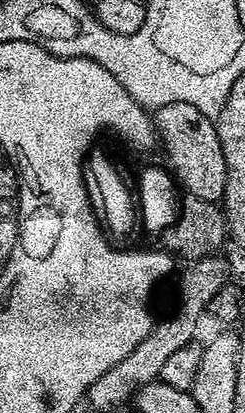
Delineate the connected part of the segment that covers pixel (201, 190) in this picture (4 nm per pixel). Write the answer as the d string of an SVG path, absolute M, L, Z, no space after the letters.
M167 103L152 114L153 126L157 128L159 145L165 148L165 157L178 186L185 193L199 199L220 202L227 183L227 163L223 159L223 147L219 147L219 135L214 118L191 107L191 103Z

